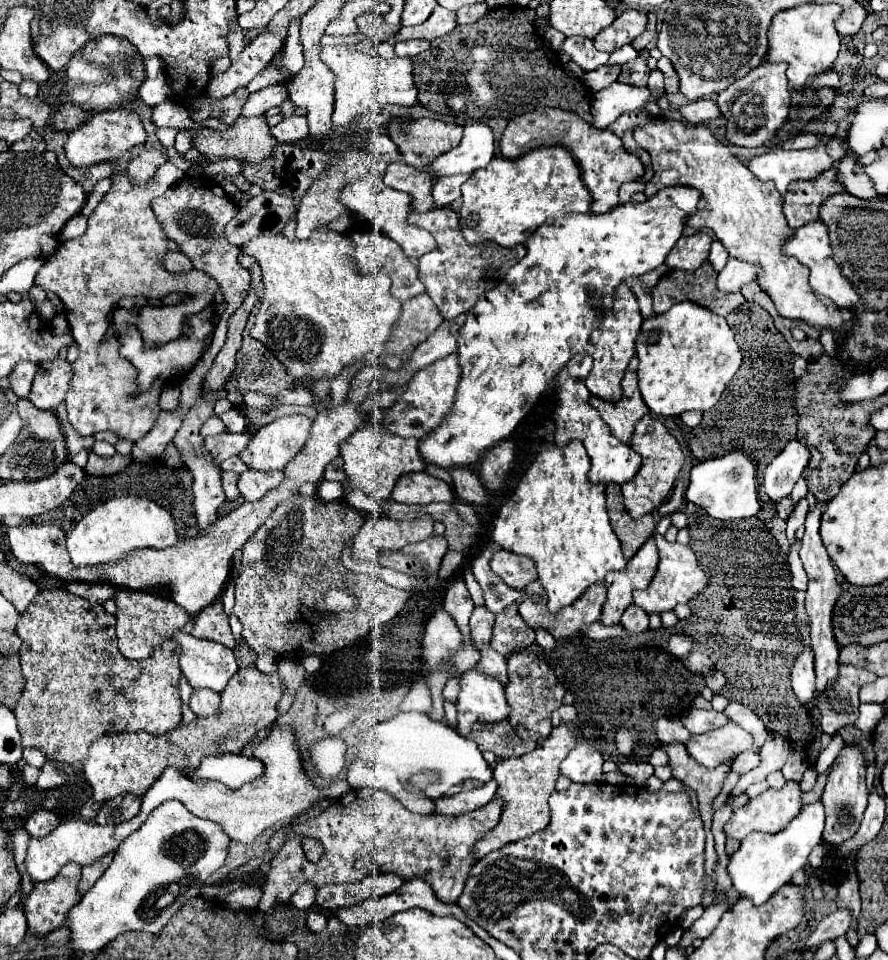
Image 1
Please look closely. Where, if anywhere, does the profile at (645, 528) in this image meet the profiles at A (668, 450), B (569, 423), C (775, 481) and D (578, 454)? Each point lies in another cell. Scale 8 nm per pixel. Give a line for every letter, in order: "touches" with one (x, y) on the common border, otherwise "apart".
A: touches (627, 510)
B: touches (613, 483)
C: apart
D: touches (611, 525)

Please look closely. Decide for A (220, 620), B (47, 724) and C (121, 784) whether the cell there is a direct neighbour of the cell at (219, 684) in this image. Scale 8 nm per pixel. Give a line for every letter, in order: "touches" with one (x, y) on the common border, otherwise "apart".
A: touches (212, 640)
B: touches (178, 654)
C: touches (230, 679)

